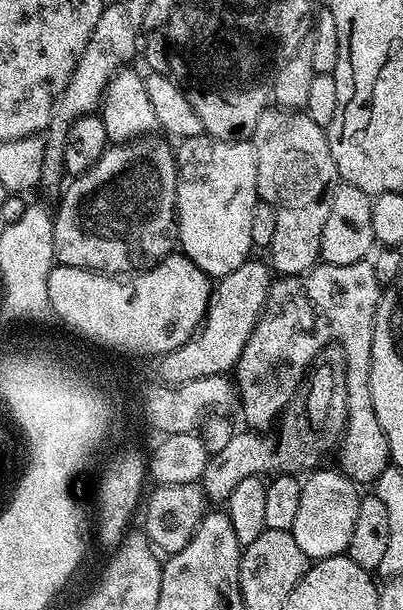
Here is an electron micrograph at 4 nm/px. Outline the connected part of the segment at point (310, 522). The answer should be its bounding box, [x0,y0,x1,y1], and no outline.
[292,468,361,559]

